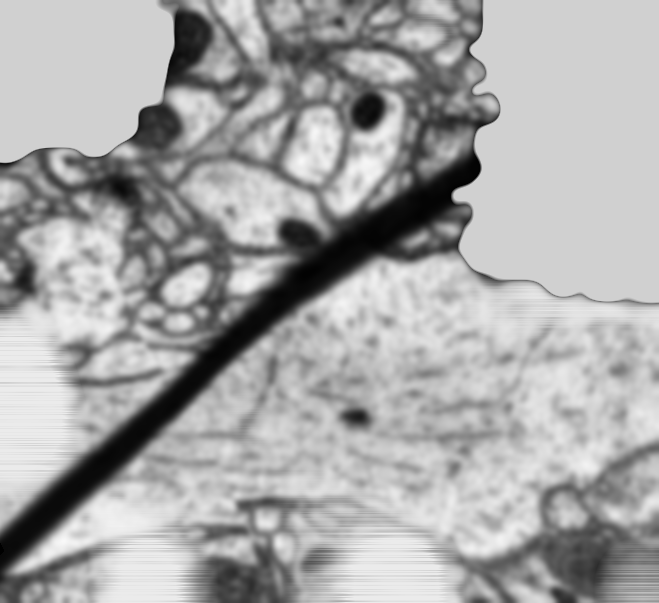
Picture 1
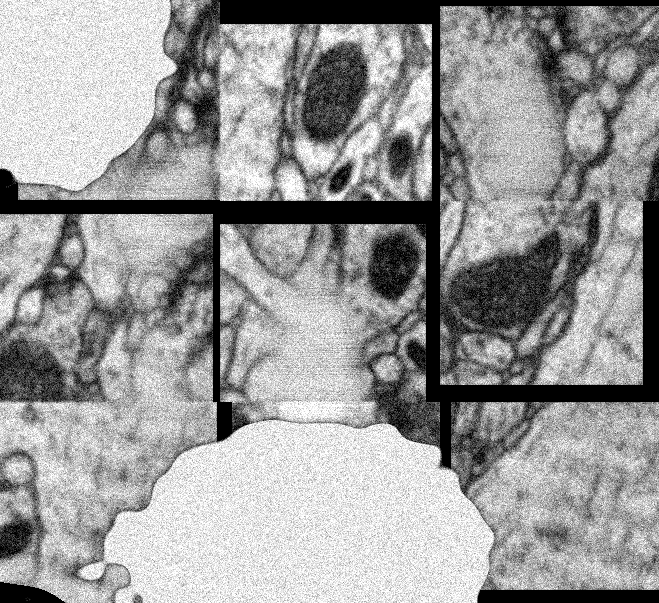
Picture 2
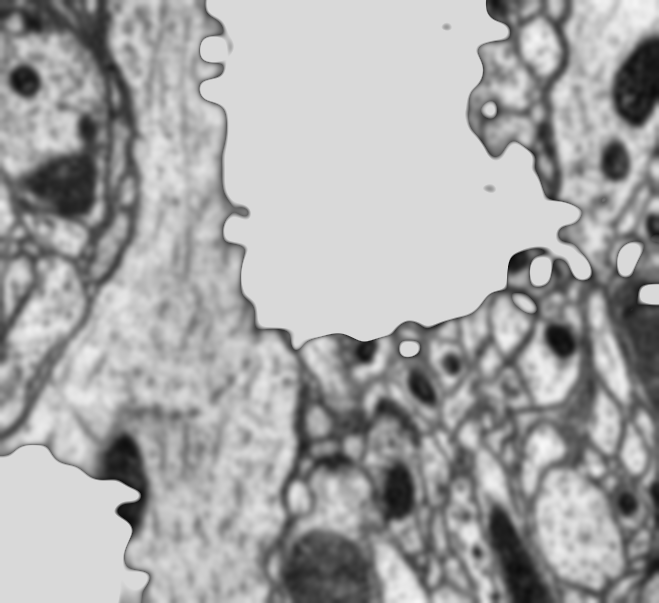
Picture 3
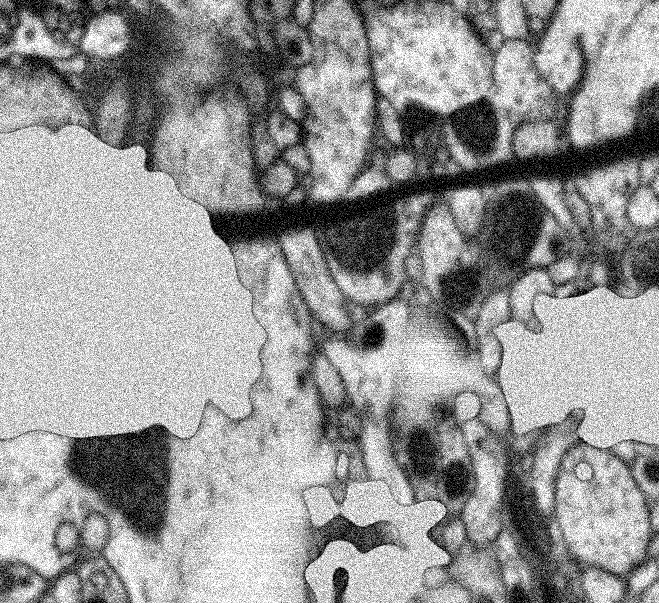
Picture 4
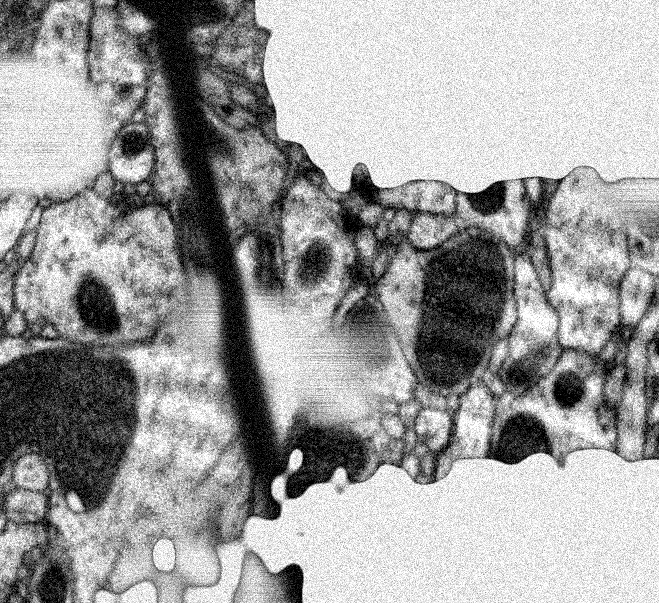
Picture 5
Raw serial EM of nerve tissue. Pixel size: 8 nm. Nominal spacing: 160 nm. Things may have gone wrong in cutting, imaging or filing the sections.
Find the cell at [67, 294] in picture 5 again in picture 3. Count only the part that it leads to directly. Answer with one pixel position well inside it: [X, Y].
[53, 311]

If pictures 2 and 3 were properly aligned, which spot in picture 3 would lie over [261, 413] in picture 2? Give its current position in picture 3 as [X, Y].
[495, 378]

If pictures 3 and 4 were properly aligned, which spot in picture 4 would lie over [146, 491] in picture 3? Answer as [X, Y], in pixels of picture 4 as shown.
[162, 459]

